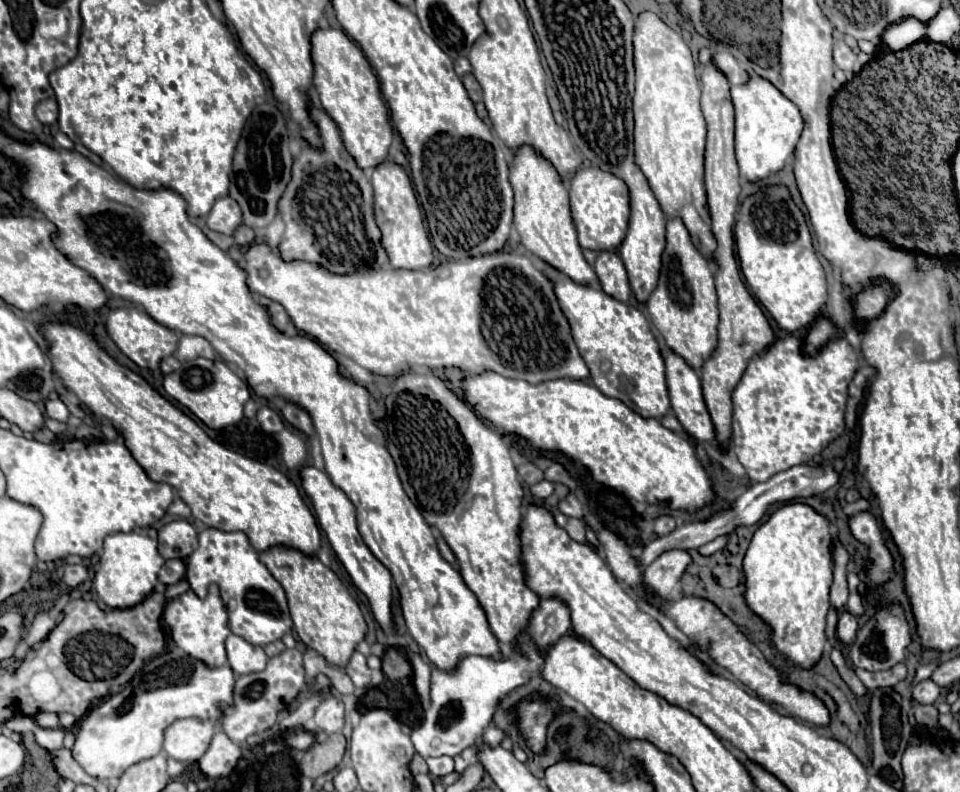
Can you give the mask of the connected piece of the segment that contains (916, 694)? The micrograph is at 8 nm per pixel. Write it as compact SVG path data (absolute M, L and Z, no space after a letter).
M925 679L925 681L921 681L919 685L913 687L911 699L913 699L915 703L921 703L921 705L933 705L935 699L939 697L939 693L941 693L941 689L939 689L933 681Z

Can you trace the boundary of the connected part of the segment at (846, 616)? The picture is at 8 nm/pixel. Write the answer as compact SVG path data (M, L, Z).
M841 613L839 623L837 623L837 639L841 645L849 645L855 639L857 633L857 617L853 613Z

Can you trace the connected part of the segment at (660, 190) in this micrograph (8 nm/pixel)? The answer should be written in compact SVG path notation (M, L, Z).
M651 11L635 19L633 31L635 59L635 163L645 173L661 209L667 217L681 217L693 243L711 261L715 239L707 213L703 189L703 153L705 153L705 119L699 105L701 87L695 75L691 51L683 37Z

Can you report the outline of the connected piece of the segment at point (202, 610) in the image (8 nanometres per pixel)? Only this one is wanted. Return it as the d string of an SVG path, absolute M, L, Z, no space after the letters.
M215 585L209 587L209 595L205 599L199 599L191 589L177 599L169 601L165 611L163 611L163 621L171 627L173 641L177 647L187 651L187 655L201 659L209 667L221 667L227 663L225 655L225 639L231 633L229 629L229 619L227 619L227 609L219 597L219 589Z

